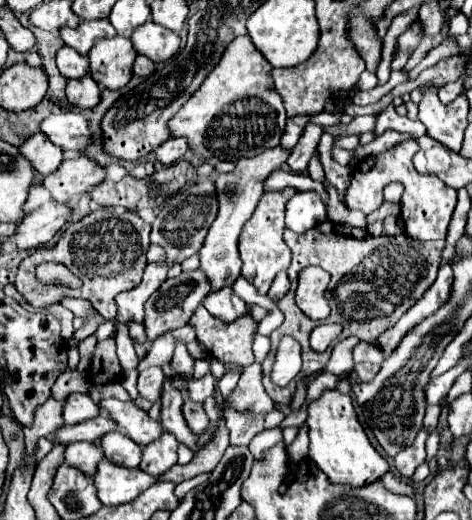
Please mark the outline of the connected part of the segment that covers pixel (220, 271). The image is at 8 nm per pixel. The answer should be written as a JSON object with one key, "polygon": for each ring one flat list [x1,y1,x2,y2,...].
{"polygon":[[275,146,273,150,265,150,265,152,261,152,253,158,241,158,233,172,219,174,215,178,217,196,219,196,219,214,209,228,209,234,205,238,203,248,199,250,199,258,201,258,199,268,201,268,203,274,209,276,211,292,221,290,225,286,233,286,235,280,241,276,241,260,239,260,239,250,237,250,237,238,243,230,243,224,251,218,251,214,253,214,261,194,263,194,265,178,273,170,281,168,287,158,289,158,289,150,285,150,283,146]]}

